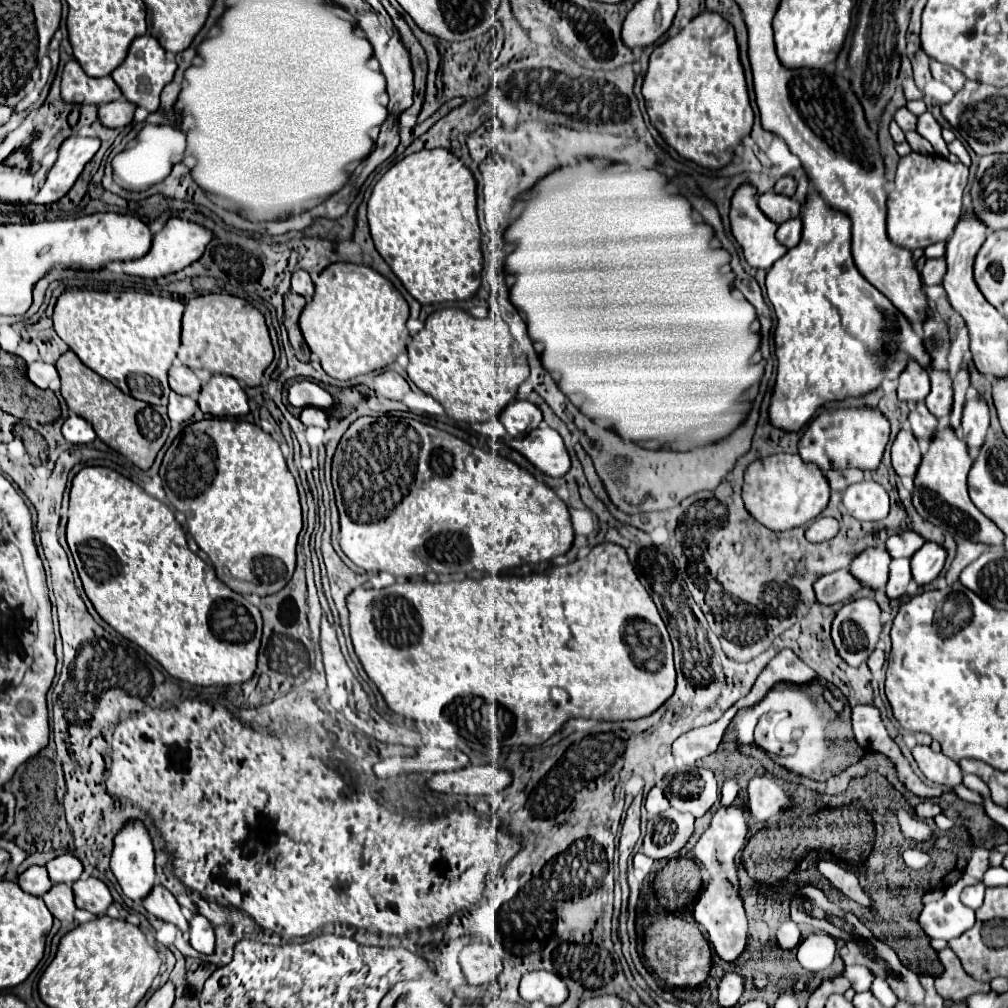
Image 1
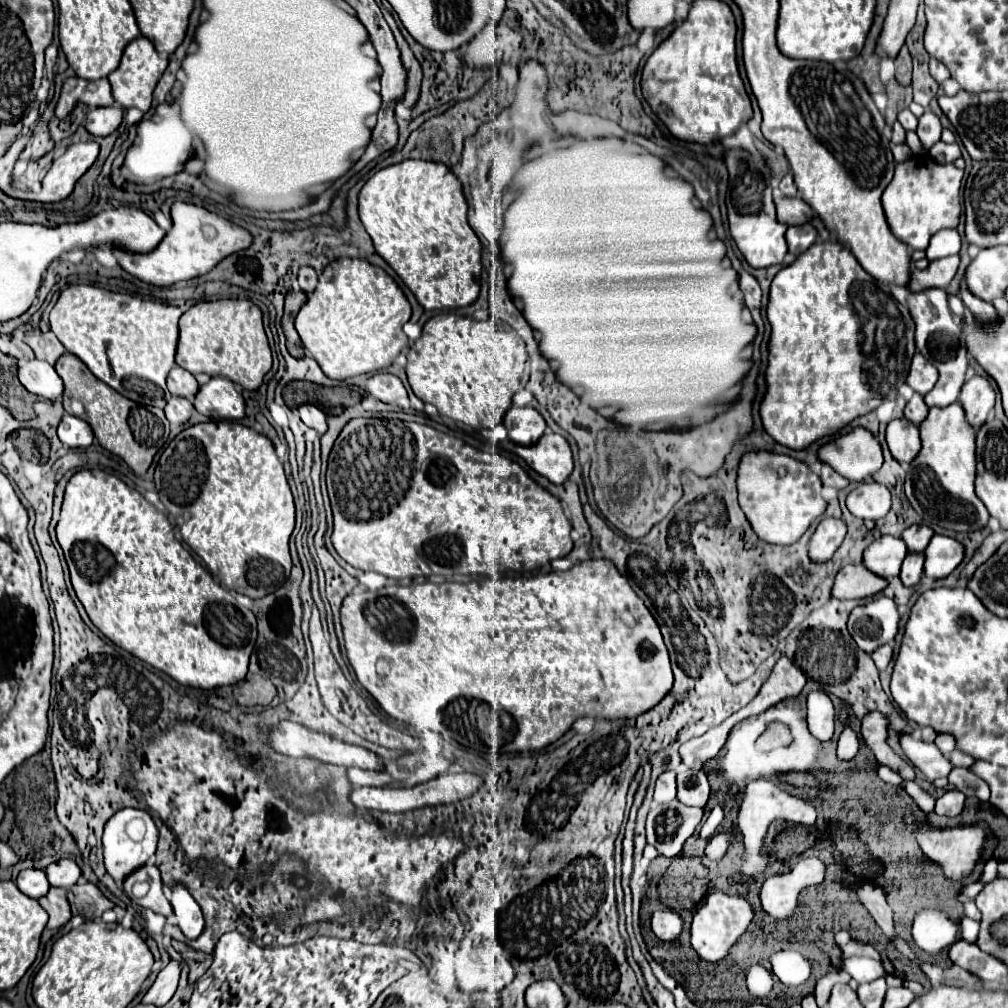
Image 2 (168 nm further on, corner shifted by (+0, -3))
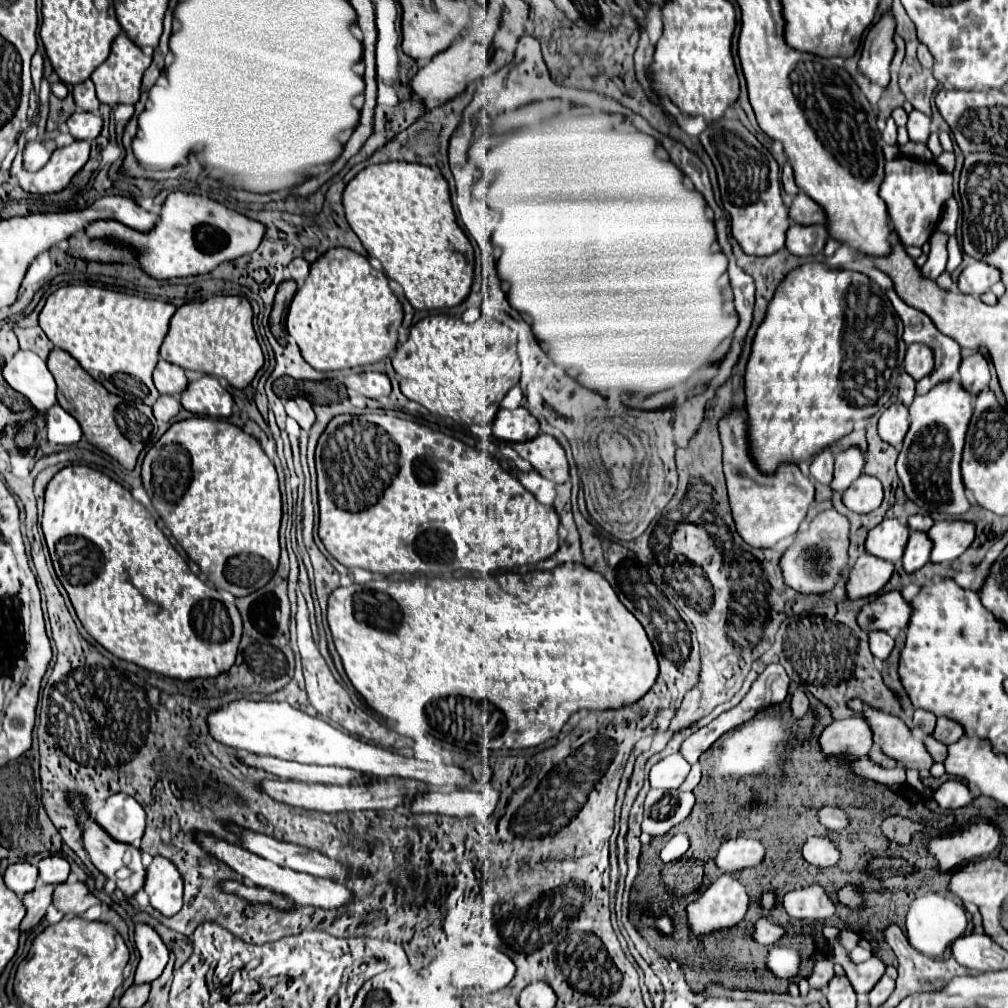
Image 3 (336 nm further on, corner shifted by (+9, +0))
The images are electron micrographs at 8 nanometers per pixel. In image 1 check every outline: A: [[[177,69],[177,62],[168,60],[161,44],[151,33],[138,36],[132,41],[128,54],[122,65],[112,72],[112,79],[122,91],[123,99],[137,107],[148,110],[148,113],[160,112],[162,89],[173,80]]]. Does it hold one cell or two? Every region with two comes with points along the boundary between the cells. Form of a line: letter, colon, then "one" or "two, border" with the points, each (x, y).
A: one

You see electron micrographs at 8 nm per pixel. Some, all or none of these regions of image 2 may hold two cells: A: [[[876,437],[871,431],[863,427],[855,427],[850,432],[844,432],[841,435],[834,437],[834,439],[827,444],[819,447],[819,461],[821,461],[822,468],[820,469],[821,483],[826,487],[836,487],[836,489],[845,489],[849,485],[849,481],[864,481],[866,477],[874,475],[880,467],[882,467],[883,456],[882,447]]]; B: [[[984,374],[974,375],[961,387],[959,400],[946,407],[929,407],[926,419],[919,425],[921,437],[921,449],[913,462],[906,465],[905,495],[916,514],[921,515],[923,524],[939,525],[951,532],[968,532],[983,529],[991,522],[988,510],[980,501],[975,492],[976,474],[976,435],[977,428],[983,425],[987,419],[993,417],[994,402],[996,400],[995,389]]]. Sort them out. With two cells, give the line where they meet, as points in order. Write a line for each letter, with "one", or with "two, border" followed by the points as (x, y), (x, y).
A: two, border (821, 462), (824, 461), (848, 482)
B: two, border (959, 399), (966, 421), (976, 428)

